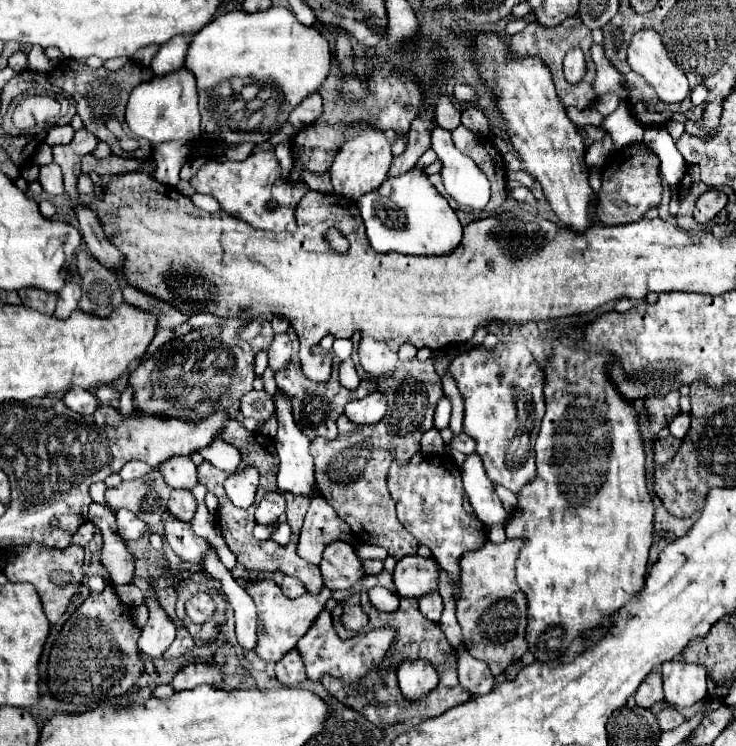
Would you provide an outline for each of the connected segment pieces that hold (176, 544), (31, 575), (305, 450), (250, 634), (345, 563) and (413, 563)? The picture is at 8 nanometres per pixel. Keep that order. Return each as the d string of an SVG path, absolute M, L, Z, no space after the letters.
M167 517L163 521L165 525L165 539L171 545L171 549L187 563L195 563L203 567L207 551L211 551L211 543L205 541L203 537L193 535L191 525L177 521L173 517Z
M19 545L17 549L11 549L7 553L3 573L11 583L31 583L43 601L47 619L51 623L57 623L61 615L67 611L67 605L77 593L77 589L83 585L85 579L83 557L85 551L79 545L71 545L67 549L51 549L43 545Z
M279 393L275 397L275 407L277 407L277 415L279 415L279 425L281 425L279 431L277 431L277 435L275 435L277 455L281 459L279 473L277 473L277 487L281 491L293 493L293 495L311 497L313 491L315 491L315 467L313 467L313 457L309 453L309 439L295 425L293 417L291 417L291 401L283 393Z
M213 553L205 561L205 571L217 581L217 585L223 589L229 605L235 611L237 621L237 643L245 651L253 651L257 647L257 607L251 595L237 585L233 575L225 569L225 565L219 561L219 557Z
M335 541L325 547L321 561L323 581L329 589L349 589L355 585L355 579L363 577L361 561L355 555L353 545L347 541Z
M419 555L403 557L397 561L393 571L393 581L401 597L421 597L437 587L437 569L435 559L425 559Z

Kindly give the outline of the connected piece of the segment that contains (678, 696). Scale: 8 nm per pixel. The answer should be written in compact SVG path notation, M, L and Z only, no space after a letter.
M667 661L663 663L665 701L675 709L691 707L707 697L707 673L701 665Z

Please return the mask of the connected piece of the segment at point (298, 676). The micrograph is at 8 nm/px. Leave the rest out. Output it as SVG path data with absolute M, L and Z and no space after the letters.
M297 649L289 651L281 661L277 661L275 673L277 673L277 681L283 683L285 687L299 687L299 683L307 681L305 667Z

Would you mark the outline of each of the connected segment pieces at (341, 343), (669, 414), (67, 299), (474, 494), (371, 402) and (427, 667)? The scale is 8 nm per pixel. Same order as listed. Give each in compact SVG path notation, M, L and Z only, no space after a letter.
M338 338L335 343L333 343L333 353L335 353L335 357L339 357L341 361L345 361L345 359L349 359L353 352L353 343L351 339Z
M671 391L665 397L647 397L643 403L651 413L651 433L657 435L675 415L679 415L679 391Z
M67 281L67 283L69 285L63 287L57 299L57 309L55 309L57 319L67 319L77 309L79 299L81 299L81 287L75 281Z
M477 453L467 455L467 459L461 465L461 477L463 477L463 489L469 497L471 507L475 509L477 519L481 519L485 525L505 523L507 513L495 493L493 481L489 481L485 467L481 465L481 457Z
M373 391L363 399L349 401L345 407L345 415L353 423L361 423L361 425L371 425L381 421L385 411L387 411L387 401L385 401L385 395L379 391Z
M421 659L403 661L399 665L397 679L399 679L403 697L409 701L417 701L417 699L425 697L439 683L439 675L437 675L435 667Z

